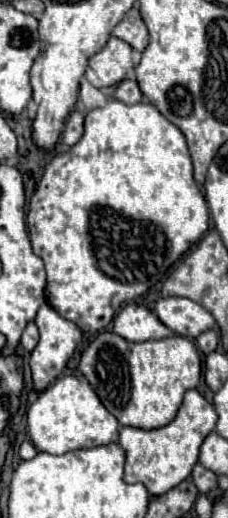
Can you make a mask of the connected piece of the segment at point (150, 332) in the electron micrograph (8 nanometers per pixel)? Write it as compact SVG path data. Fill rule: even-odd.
M128 303L126 307L120 309L120 313L114 317L112 331L132 343L142 343L172 335L172 331L166 325L162 325L162 321L158 321L158 317L150 309L136 303Z

